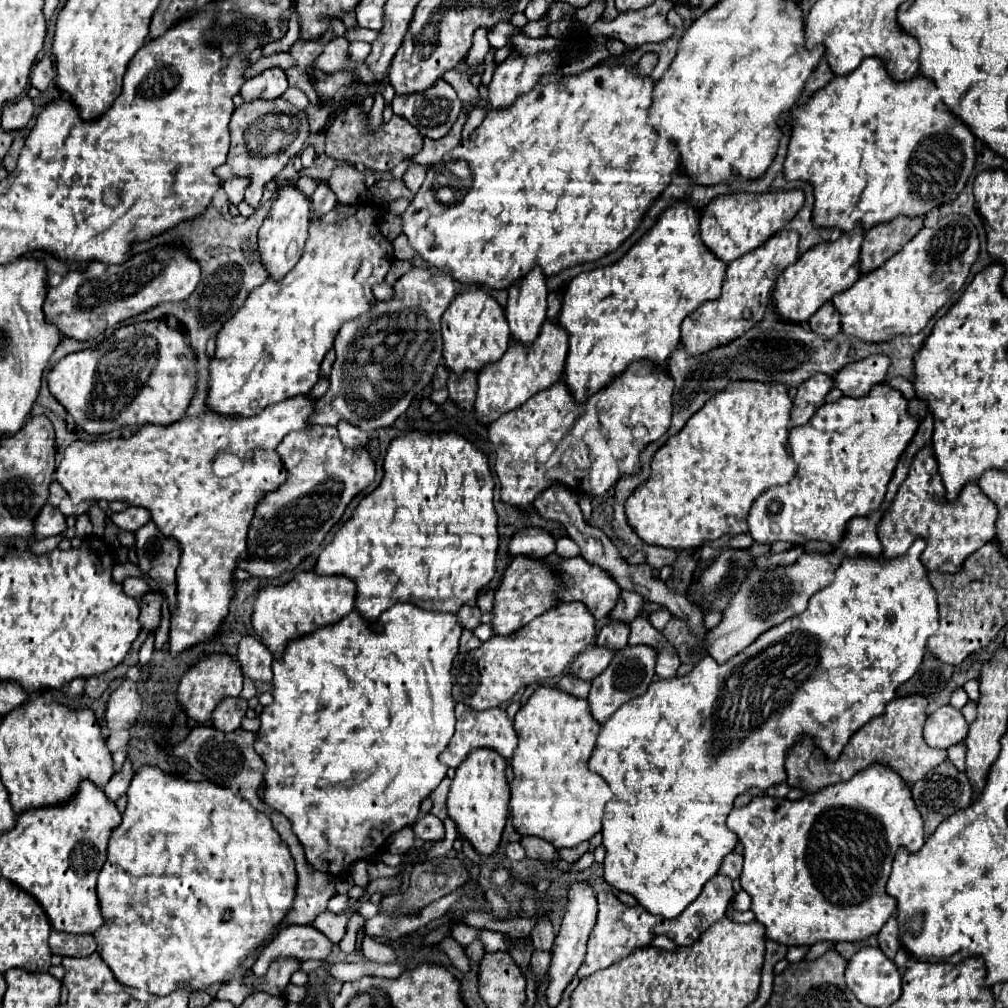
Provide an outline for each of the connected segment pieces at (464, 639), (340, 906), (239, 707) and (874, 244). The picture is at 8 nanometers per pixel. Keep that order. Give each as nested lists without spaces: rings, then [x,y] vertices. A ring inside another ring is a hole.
[[[465,631],[461,635],[461,645],[459,645],[459,651],[465,653],[465,651],[471,651],[471,649],[477,649],[481,645],[481,641],[471,633],[471,631]]]
[[[335,895],[335,897],[329,901],[329,907],[327,907],[327,909],[329,909],[331,913],[335,913],[335,915],[337,915],[337,913],[343,913],[343,911],[347,909],[347,901],[349,901],[349,895]]]
[[[227,699],[227,701],[221,701],[217,705],[217,709],[213,711],[211,725],[217,731],[223,731],[223,733],[235,731],[239,727],[241,719],[245,717],[245,711],[247,711],[247,701],[245,699]]]
[[[897,217],[895,221],[869,229],[861,245],[861,273],[871,273],[879,269],[887,259],[901,251],[901,247],[909,239],[913,239],[921,227],[921,219]]]

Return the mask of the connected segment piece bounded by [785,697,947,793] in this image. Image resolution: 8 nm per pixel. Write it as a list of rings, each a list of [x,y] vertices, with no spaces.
[[[896,697],[887,705],[885,715],[871,719],[867,725],[863,725],[861,733],[855,733],[849,739],[849,743],[845,745],[837,761],[823,759],[819,749],[815,749],[813,739],[805,737],[787,755],[787,763],[785,763],[787,785],[801,789],[805,793],[815,793],[839,781],[849,781],[855,773],[867,769],[873,763],[893,769],[907,785],[913,785],[915,781],[923,779],[933,767],[937,767],[943,759],[947,759],[947,753],[943,749],[927,747],[923,741],[921,731],[927,719],[925,709],[927,709],[925,697]]]

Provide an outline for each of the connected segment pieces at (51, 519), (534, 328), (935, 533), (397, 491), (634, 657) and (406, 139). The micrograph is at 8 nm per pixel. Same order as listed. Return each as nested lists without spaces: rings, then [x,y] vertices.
[[[47,503],[39,517],[35,519],[35,539],[45,539],[51,535],[61,535],[67,529],[65,525],[65,515],[53,507],[51,503]]]
[[[533,269],[509,289],[509,303],[505,317],[511,329],[511,339],[521,345],[533,345],[545,323],[547,287],[541,269]]]
[[[923,447],[915,455],[911,471],[903,485],[899,487],[891,509],[883,515],[879,523],[879,539],[883,543],[883,557],[893,559],[899,557],[905,547],[909,547],[917,537],[927,537],[927,547],[921,553],[921,561],[927,571],[943,571],[943,573],[959,573],[963,569],[965,559],[975,553],[981,545],[993,541],[995,537],[995,521],[997,509],[979,493],[975,483],[965,485],[959,493],[957,501],[945,501],[945,487],[941,483],[937,463],[931,447]]]
[[[413,431],[413,433],[407,433],[405,437],[391,441],[383,469],[385,469],[385,475],[383,475],[381,485],[371,495],[361,499],[353,517],[335,533],[333,541],[321,551],[317,565],[315,565],[315,573],[349,577],[357,585],[355,609],[359,611],[359,615],[367,623],[375,623],[379,619],[379,615],[395,603],[413,603],[421,609],[439,611],[439,613],[441,611],[443,613],[457,613],[463,605],[473,607],[479,591],[485,589],[495,575],[495,555],[497,555],[497,515],[495,515],[495,509],[493,509],[493,487],[495,487],[495,483],[493,483],[493,477],[491,477],[491,471],[489,471],[489,465],[487,465],[487,457],[457,433],[423,435],[423,433]]]
[[[627,645],[625,649],[617,651],[615,657],[611,659],[611,665],[591,681],[591,691],[587,695],[591,717],[599,723],[605,723],[623,703],[647,691],[647,685],[655,675],[655,661],[657,661],[657,653],[653,647],[647,645],[635,645],[635,647]]]
[[[359,105],[347,107],[347,111],[339,113],[327,129],[327,147],[325,147],[327,157],[347,163],[363,163],[373,171],[391,171],[403,159],[417,155],[421,149],[423,149],[421,133],[401,117],[393,117],[389,123],[383,123],[377,133],[367,133],[365,115],[359,115]]]

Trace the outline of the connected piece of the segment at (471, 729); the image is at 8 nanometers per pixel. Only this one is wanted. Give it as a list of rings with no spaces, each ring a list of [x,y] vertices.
[[[457,703],[455,715],[457,715],[455,733],[453,733],[447,749],[439,755],[441,763],[445,763],[447,767],[457,769],[465,761],[465,757],[471,753],[471,749],[477,749],[477,747],[493,749],[503,759],[507,759],[507,761],[511,759],[511,755],[515,751],[515,745],[517,745],[517,735],[515,735],[515,729],[513,729],[513,721],[507,717],[505,709],[495,707],[495,709],[487,709],[487,711],[477,711],[477,709],[471,709],[467,705],[463,705],[463,703]]]

